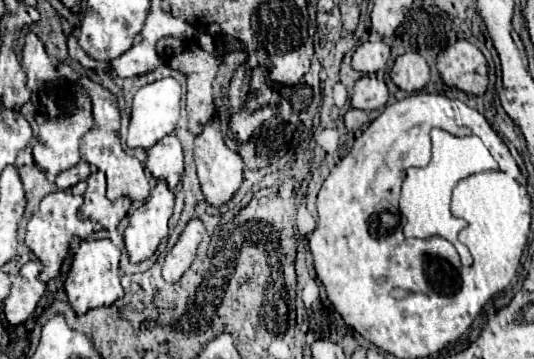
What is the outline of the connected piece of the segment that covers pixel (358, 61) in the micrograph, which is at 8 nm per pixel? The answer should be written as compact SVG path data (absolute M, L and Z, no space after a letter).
M368 40L360 44L352 56L352 68L358 72L378 72L386 68L386 62L390 58L390 46L382 40Z

